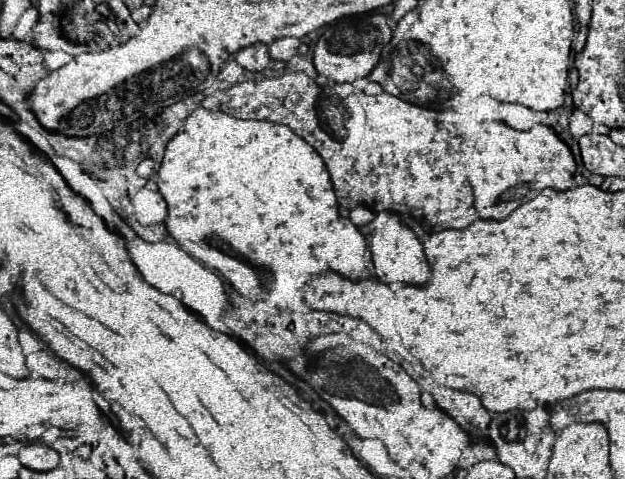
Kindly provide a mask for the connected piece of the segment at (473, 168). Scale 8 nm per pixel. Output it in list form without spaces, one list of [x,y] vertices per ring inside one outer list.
[[[487,122],[467,160],[465,176],[475,194],[477,216],[481,220],[501,220],[509,218],[509,214],[517,210],[525,198],[537,196],[543,188],[571,188],[575,168],[577,166],[569,146],[557,138],[551,128],[533,126],[527,132],[519,132],[501,122]]]

